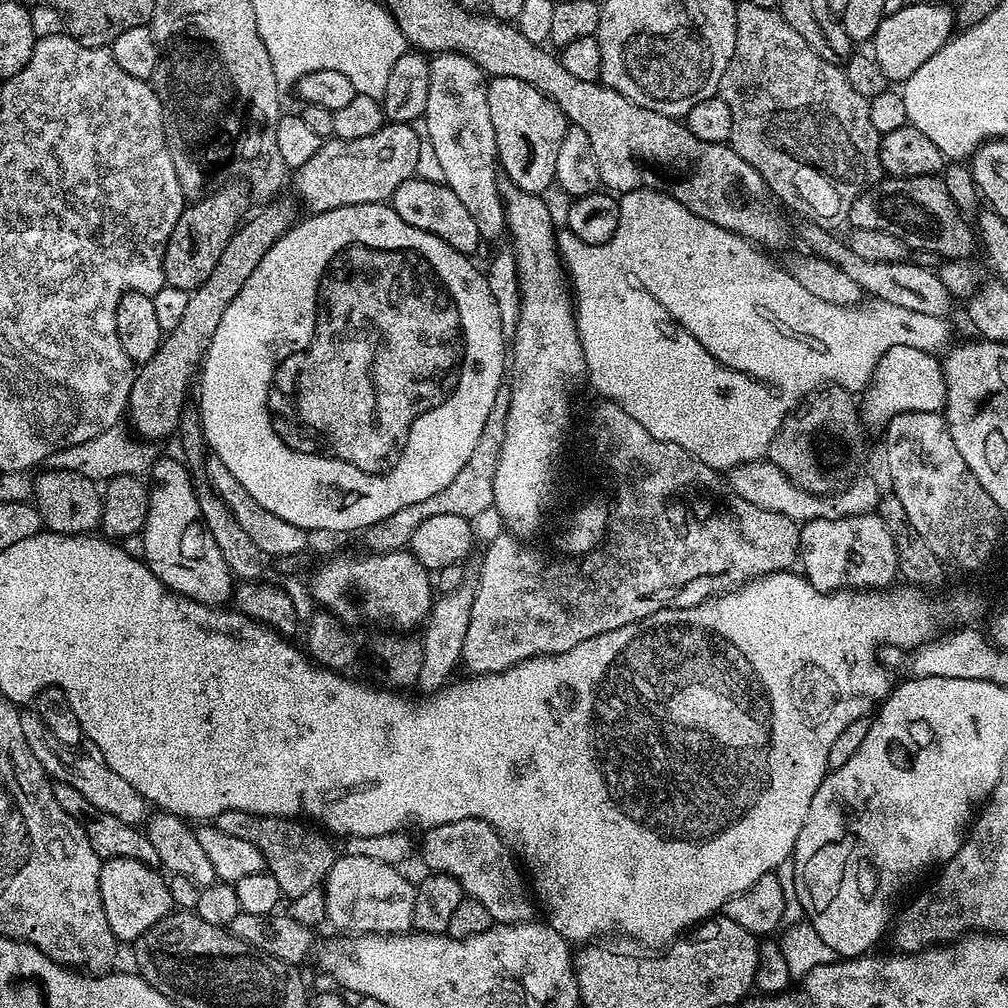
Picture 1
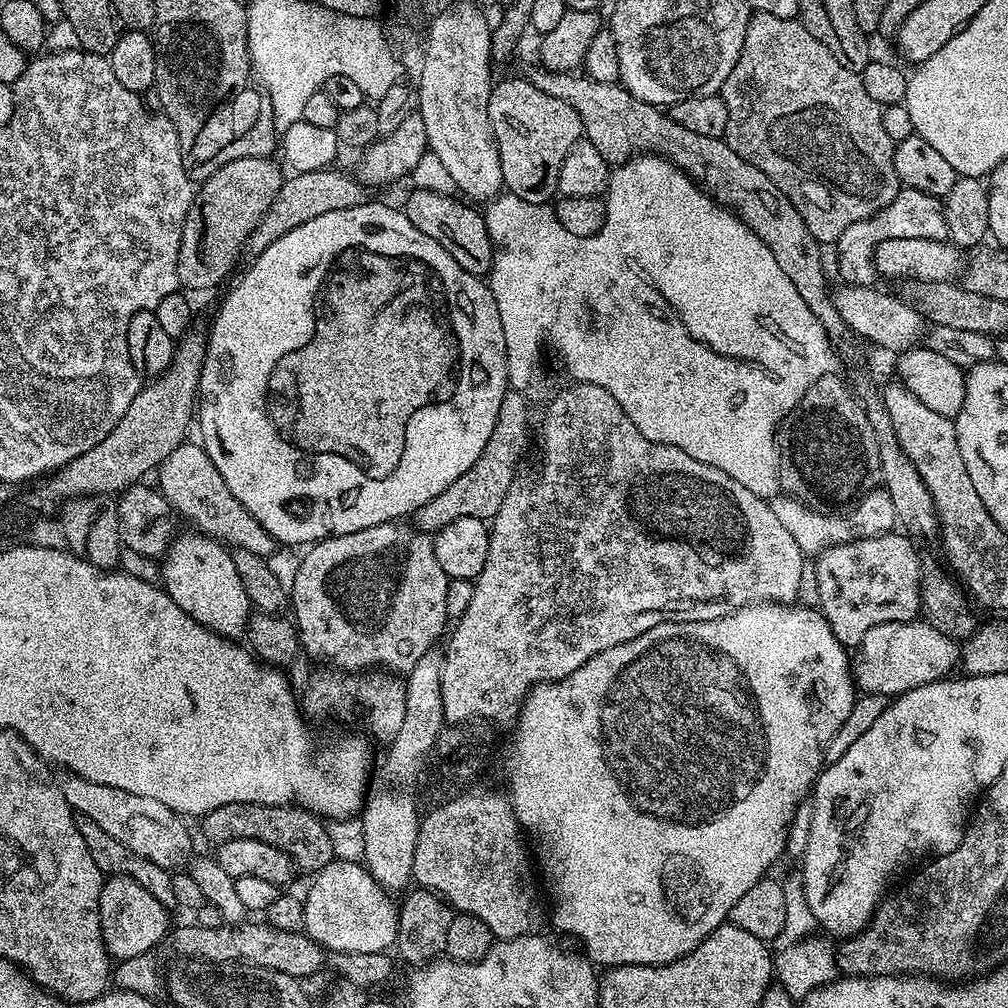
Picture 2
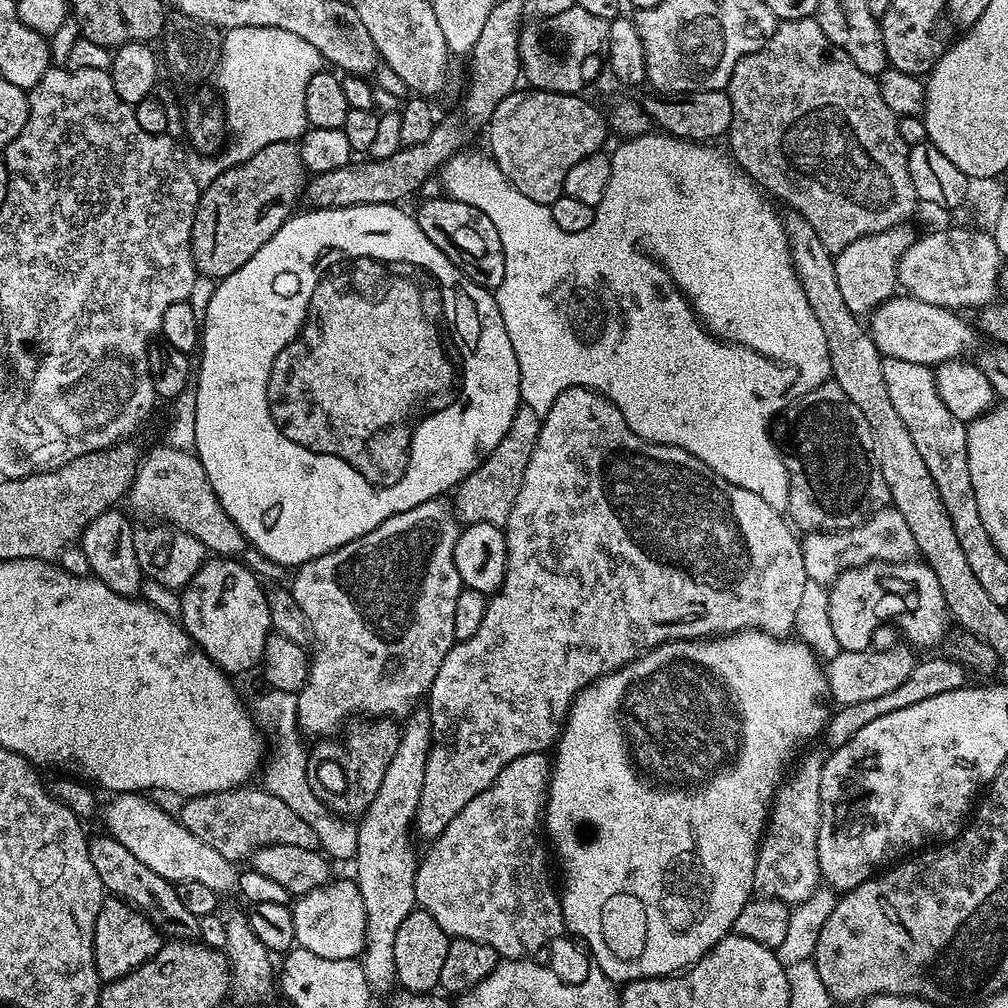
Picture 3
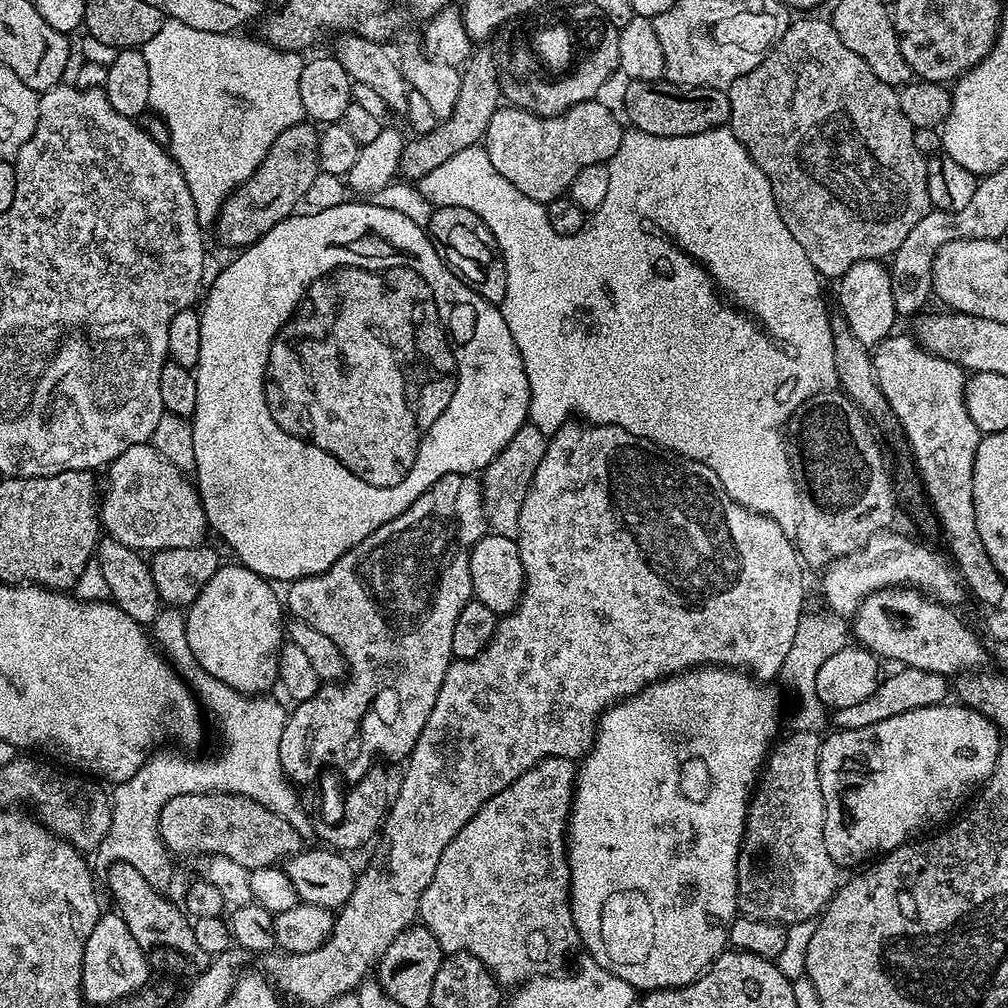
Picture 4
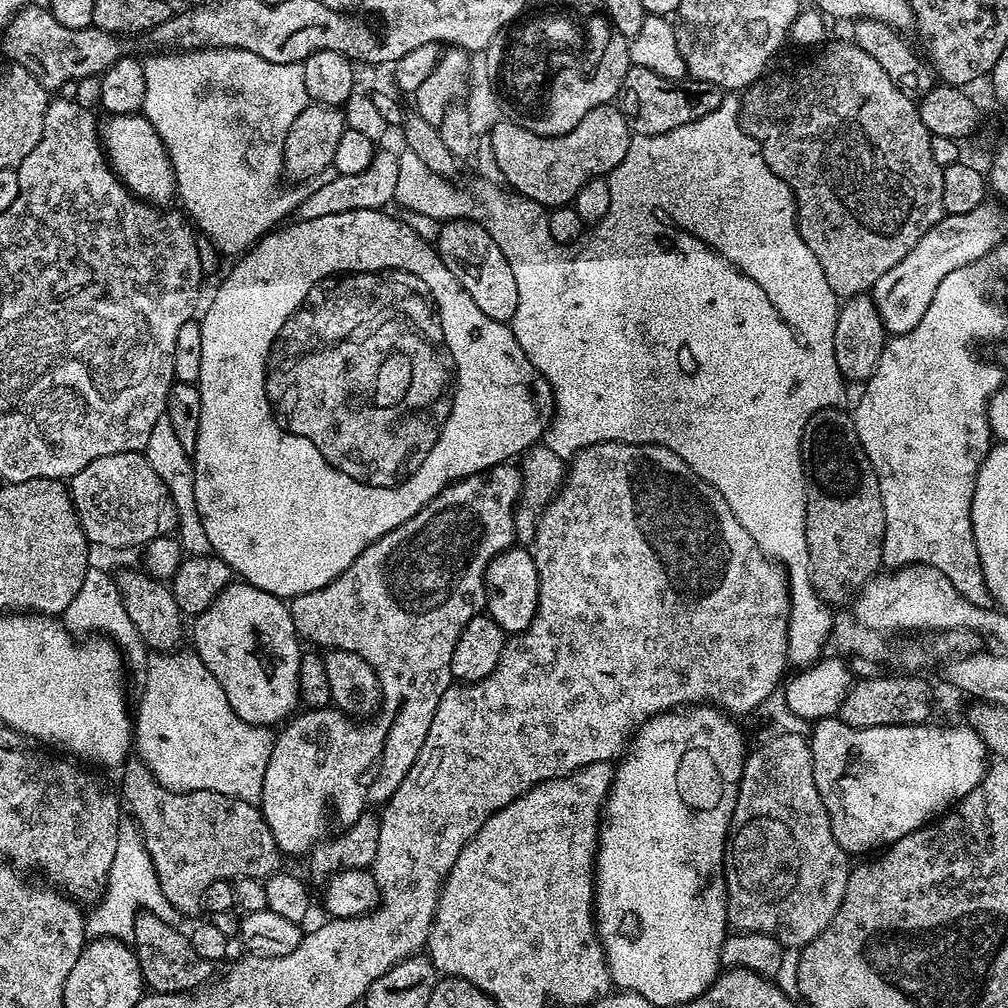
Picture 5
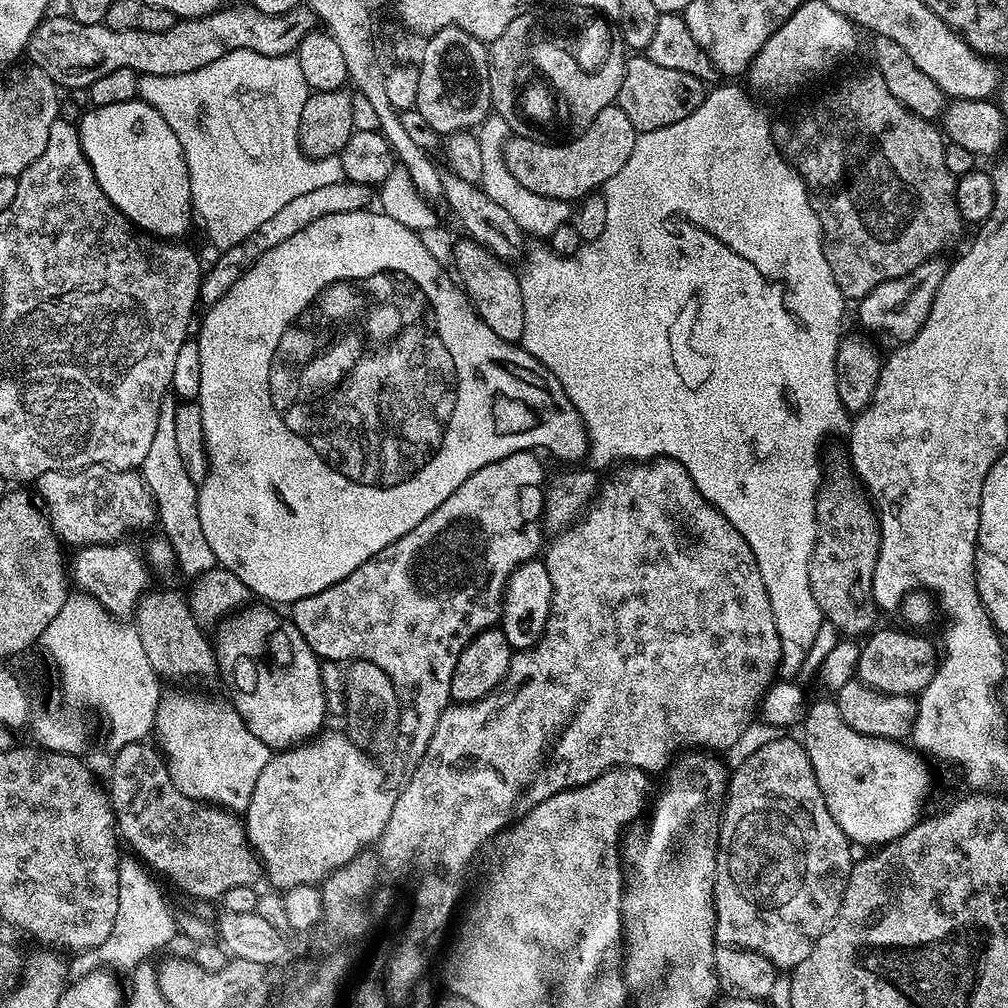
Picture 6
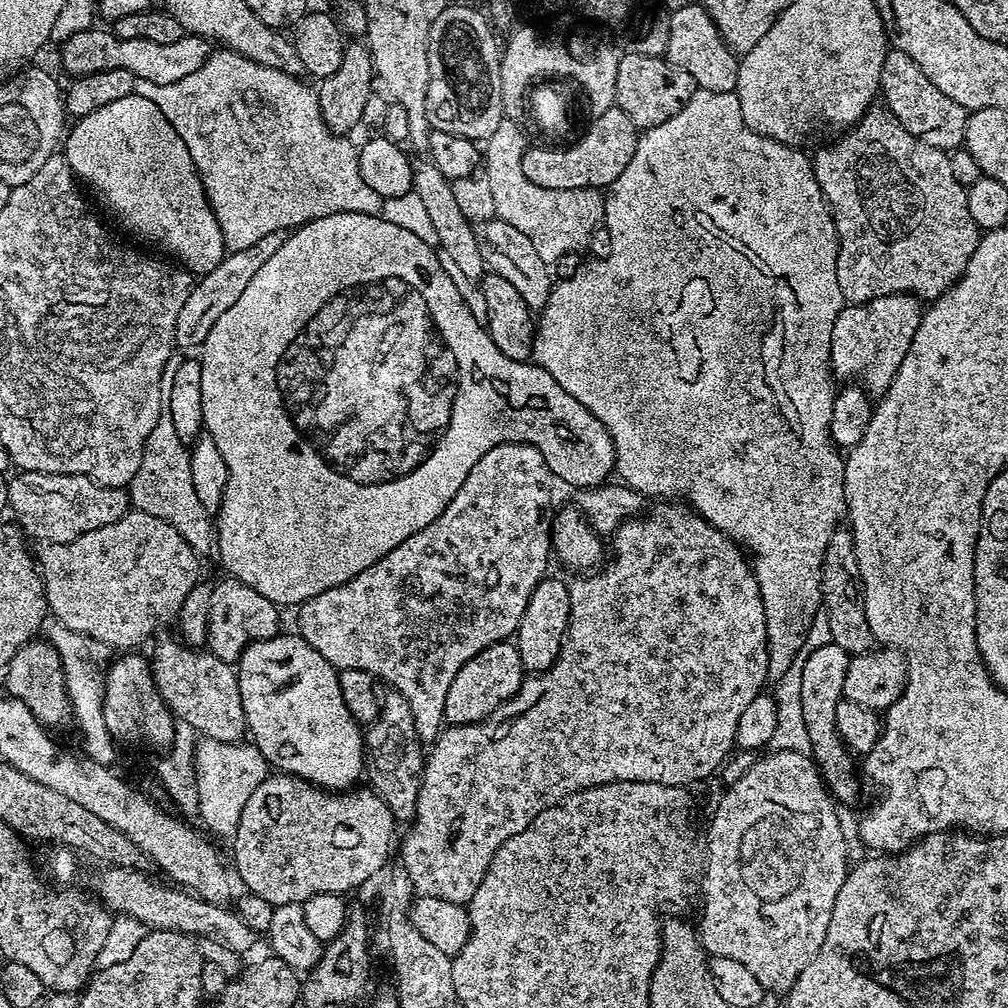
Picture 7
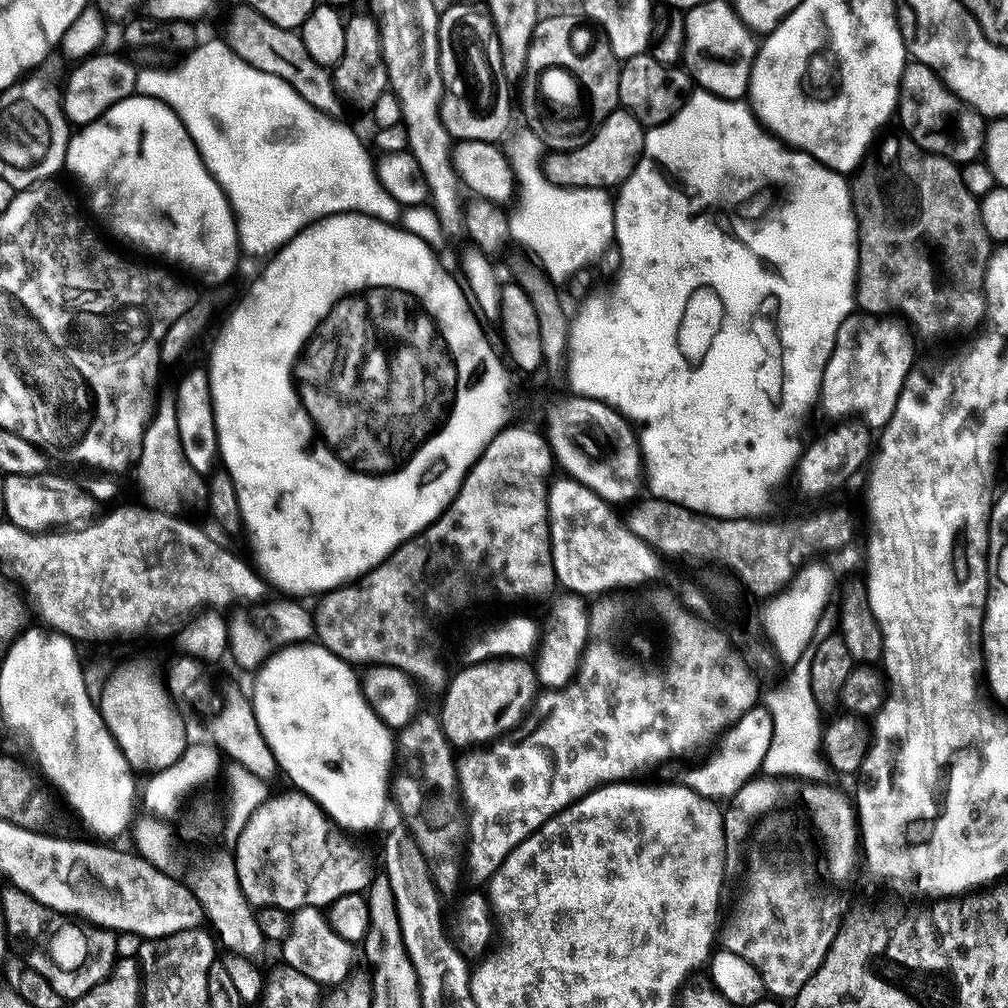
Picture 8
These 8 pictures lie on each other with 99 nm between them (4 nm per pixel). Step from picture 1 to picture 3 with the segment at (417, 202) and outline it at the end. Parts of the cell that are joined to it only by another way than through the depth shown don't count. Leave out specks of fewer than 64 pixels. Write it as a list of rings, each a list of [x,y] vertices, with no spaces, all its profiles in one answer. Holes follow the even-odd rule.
[[[442,195],[436,200],[424,200],[420,209],[415,209],[414,215],[422,234],[450,258],[470,277],[475,284],[483,288],[494,290],[504,277],[504,251],[502,238],[498,238],[498,230],[494,230],[494,222],[482,214],[474,206],[466,206],[466,202],[448,199]]]

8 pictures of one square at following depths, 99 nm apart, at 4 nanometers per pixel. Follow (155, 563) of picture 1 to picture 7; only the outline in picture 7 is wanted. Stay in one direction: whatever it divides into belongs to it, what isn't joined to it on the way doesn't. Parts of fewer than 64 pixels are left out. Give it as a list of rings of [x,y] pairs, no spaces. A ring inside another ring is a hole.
[[[281,634],[279,636],[272,636],[268,640],[255,640],[253,644],[248,645],[247,650],[240,656],[238,661],[238,675],[240,678],[240,693],[243,696],[244,713],[248,718],[248,732],[256,747],[259,748],[260,753],[267,758],[269,765],[273,769],[279,770],[284,774],[298,776],[304,780],[311,780],[314,784],[325,786],[330,790],[344,790],[359,781],[356,779],[359,778],[360,771],[363,768],[365,771],[366,768],[365,733],[362,731],[361,725],[358,723],[356,717],[352,715],[352,711],[348,709],[348,704],[342,696],[338,669],[330,662],[326,662],[326,658],[322,658],[322,654],[318,654],[318,650],[311,648],[303,636],[299,634],[293,634],[293,636]]]

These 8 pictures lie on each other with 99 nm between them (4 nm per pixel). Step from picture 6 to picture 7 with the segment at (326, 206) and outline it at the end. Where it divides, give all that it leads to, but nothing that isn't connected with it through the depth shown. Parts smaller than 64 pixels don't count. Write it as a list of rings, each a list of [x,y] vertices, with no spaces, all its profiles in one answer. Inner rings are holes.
[[[275,231],[266,234],[260,241],[246,246],[243,250],[228,252],[214,270],[210,270],[209,274],[197,279],[175,322],[175,345],[179,349],[185,350],[184,348],[194,347],[197,349],[204,344],[206,335],[210,334],[215,322],[218,322],[222,318],[222,314],[226,310],[230,310],[235,302],[238,302],[239,295],[246,290],[251,279],[262,268],[263,263],[282,246],[286,236],[285,232]]]

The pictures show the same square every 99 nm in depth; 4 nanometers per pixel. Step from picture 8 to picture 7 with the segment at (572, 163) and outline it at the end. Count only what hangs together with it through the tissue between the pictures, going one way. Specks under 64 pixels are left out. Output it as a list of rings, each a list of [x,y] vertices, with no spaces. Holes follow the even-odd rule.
[[[613,106],[606,110],[606,114],[597,116],[583,135],[567,146],[529,147],[522,158],[522,170],[534,186],[542,186],[546,190],[604,190],[618,178],[618,174],[628,171],[630,158],[636,156],[637,139],[638,129],[634,122],[630,122],[620,108]]]

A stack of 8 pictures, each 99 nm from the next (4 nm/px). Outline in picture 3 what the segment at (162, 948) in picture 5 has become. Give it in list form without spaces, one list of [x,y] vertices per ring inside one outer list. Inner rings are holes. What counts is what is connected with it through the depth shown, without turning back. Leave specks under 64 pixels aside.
[[[109,834],[102,836],[93,835],[88,841],[90,850],[90,862],[94,862],[94,870],[98,870],[98,878],[102,878],[102,886],[105,893],[111,894],[115,899],[125,900],[127,904],[137,908],[147,916],[148,921],[155,926],[161,937],[173,940],[195,941],[199,937],[200,917],[190,914],[190,910],[182,907],[176,893],[176,885],[171,884],[162,874],[154,874],[150,866],[145,866]]]

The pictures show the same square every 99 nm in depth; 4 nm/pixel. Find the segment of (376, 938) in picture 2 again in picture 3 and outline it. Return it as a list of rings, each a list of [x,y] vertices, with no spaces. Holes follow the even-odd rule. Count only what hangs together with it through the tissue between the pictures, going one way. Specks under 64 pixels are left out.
[[[329,879],[318,890],[310,890],[291,905],[294,938],[301,948],[326,959],[357,959],[364,950],[366,906],[355,879]]]

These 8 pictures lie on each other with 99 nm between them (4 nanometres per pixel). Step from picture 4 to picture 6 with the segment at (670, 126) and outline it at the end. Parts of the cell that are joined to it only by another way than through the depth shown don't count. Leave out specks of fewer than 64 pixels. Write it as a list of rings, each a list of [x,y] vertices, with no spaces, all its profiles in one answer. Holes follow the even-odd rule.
[[[632,54],[624,61],[622,86],[616,95],[616,104],[630,118],[637,133],[662,130],[662,126],[674,126],[702,106],[706,91],[705,81],[694,74],[682,74],[682,70],[669,70],[658,66],[647,54]]]

